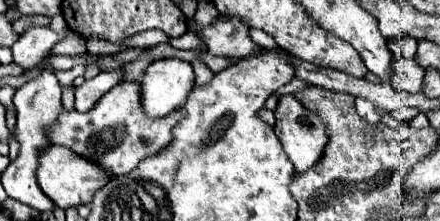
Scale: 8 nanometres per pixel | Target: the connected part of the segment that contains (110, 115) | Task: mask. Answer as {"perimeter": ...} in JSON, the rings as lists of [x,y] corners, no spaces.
{"perimeter":[[[121,82],[85,114],[77,110],[63,110],[59,118],[49,126],[49,142],[65,146],[77,156],[95,162],[97,166],[107,170],[109,176],[125,176],[143,158],[157,154],[161,148],[165,148],[165,144],[169,144],[171,128],[181,118],[175,110],[161,120],[145,120],[139,98],[141,96],[137,82]]]}

